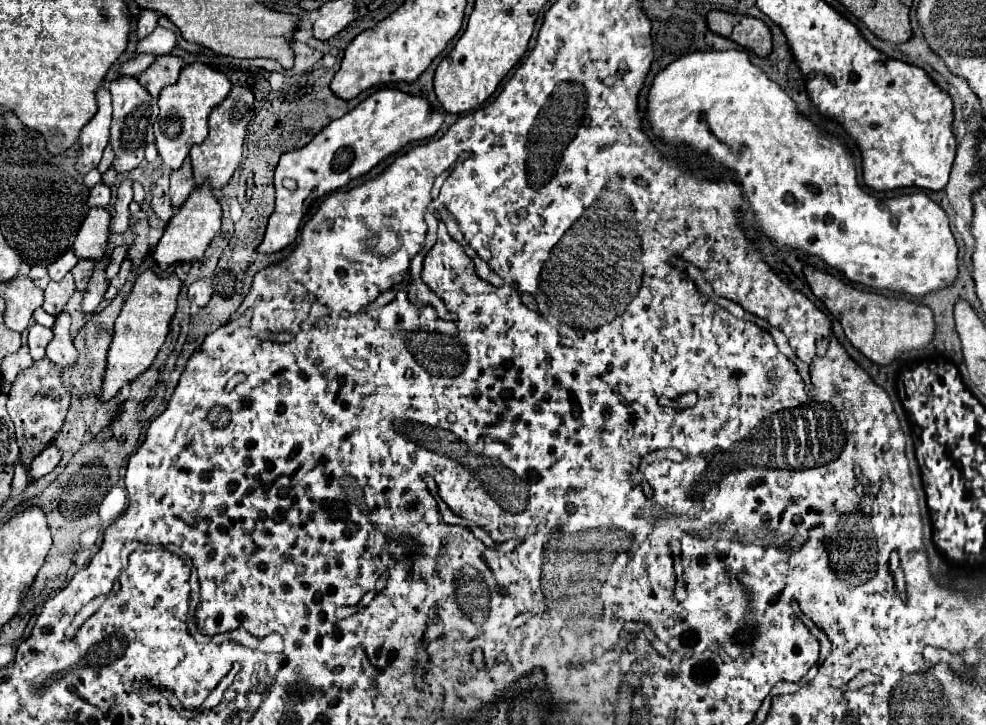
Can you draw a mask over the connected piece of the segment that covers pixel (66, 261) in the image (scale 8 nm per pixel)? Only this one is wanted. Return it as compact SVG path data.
M67 250L59 260L55 260L53 264L47 266L47 272L49 272L49 278L59 282L63 280L63 276L77 264L77 256L73 254L73 250Z

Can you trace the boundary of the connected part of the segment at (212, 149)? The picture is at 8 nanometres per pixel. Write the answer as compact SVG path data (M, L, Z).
M233 86L227 100L223 100L223 104L219 104L219 108L215 108L215 112L211 112L207 140L203 140L201 144L191 148L191 164L193 164L193 176L195 176L197 186L201 186L203 182L209 182L209 186L213 190L217 190L217 188L223 188L229 184L235 168L241 162L245 130L247 130L249 120L253 118L253 102L255 102L255 98L249 88Z

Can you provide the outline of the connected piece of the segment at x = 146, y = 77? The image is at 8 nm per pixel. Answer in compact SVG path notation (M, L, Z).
M159 56L159 60L141 74L139 84L151 96L157 98L163 86L169 86L169 84L175 84L177 82L181 68L183 68L181 58L175 58L175 56Z

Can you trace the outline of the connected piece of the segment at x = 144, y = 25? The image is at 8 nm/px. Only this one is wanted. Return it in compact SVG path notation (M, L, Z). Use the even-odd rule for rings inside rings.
M141 10L141 16L137 20L137 36L149 36L157 28L157 14L151 10Z

